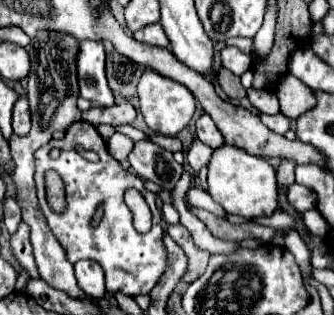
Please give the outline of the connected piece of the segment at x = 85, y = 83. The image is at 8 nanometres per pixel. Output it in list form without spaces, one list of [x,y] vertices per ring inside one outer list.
[[[79,42],[77,48],[77,78],[79,94],[99,106],[113,106],[113,94],[105,78],[105,48],[101,42]]]

